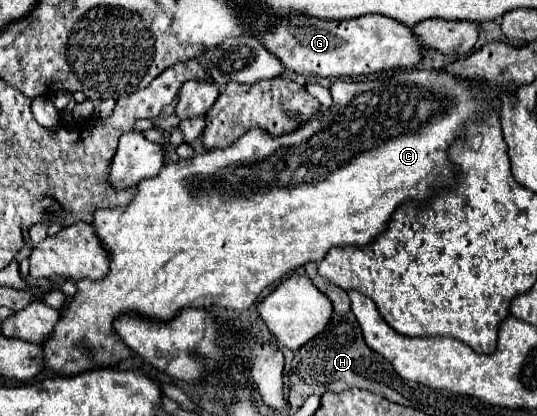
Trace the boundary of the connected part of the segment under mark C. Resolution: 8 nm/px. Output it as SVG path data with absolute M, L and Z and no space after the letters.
M402 70L396 72L396 76L384 80L366 80L366 82L336 82L330 86L334 104L330 108L320 108L320 112L304 124L304 128L298 128L296 132L284 134L284 136L268 136L264 130L250 130L240 140L236 140L232 146L224 150L210 150L196 154L188 160L176 160L168 162L158 176L142 180L138 184L136 196L130 200L128 206L120 208L108 208L108 210L96 210L94 212L94 232L102 244L102 248L108 252L110 270L102 280L78 280L74 298L62 308L62 316L58 324L54 326L52 336L42 344L44 364L46 370L58 372L62 376L80 374L94 368L106 368L116 366L122 360L130 360L134 352L120 340L120 336L114 330L114 320L122 314L138 314L140 318L152 320L152 322L170 322L180 314L184 308L208 308L218 306L224 310L248 310L260 292L274 282L282 280L286 274L298 270L306 262L320 262L326 252L334 246L366 246L372 238L376 238L380 232L384 232L392 212L404 204L406 200L424 200L432 194L436 186L450 184L454 166L446 158L446 148L456 140L456 136L462 134L462 128L470 120L478 120L482 116L486 106L492 106L500 110L500 94L488 94L484 92L482 84L458 80L454 76L448 76L442 70Z

